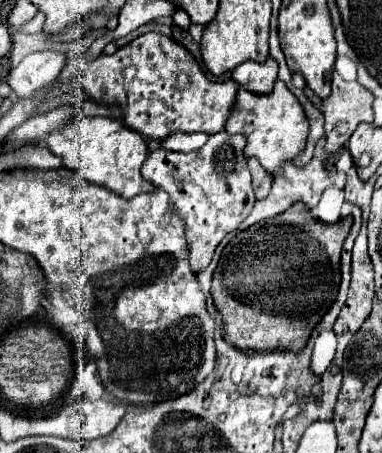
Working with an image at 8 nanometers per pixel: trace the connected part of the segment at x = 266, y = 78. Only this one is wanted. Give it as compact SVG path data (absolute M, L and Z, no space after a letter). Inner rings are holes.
M271 57L265 63L245 61L233 69L233 79L251 93L269 95L277 81L277 61Z

